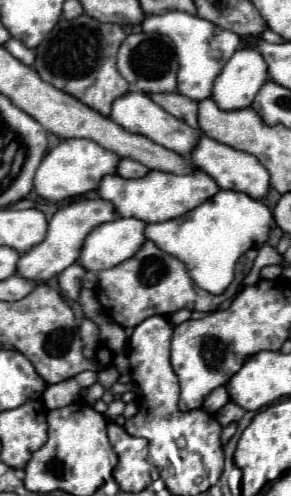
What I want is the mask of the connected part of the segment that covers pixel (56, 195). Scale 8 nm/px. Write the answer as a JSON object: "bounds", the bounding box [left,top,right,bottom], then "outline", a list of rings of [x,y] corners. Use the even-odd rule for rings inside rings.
{"bounds":[35,138,119,202],"outline":[[[69,138],[61,140],[59,146],[55,146],[41,162],[35,174],[35,192],[51,202],[61,202],[65,198],[81,196],[91,190],[97,190],[103,176],[117,174],[117,164],[119,156],[111,150],[101,148],[97,142],[87,140],[87,138]]]}

